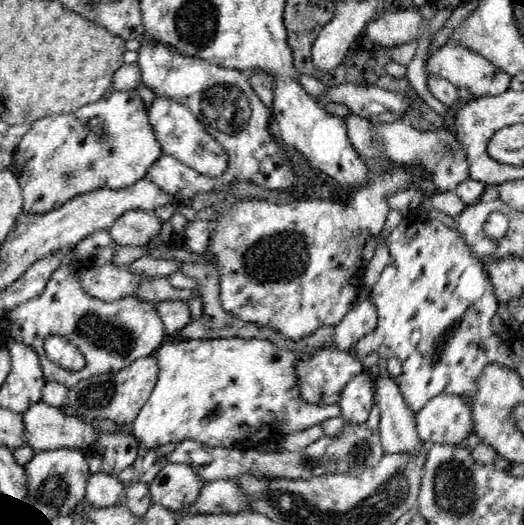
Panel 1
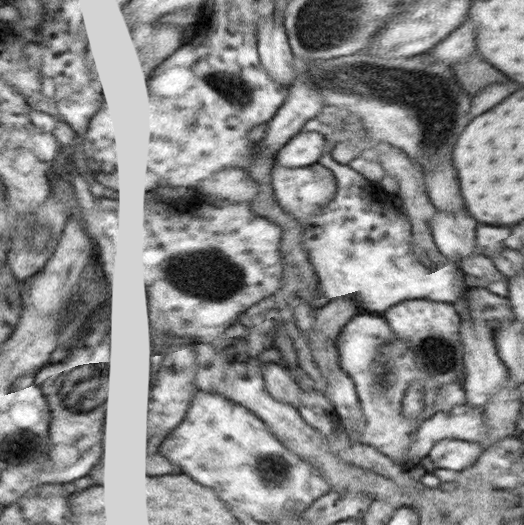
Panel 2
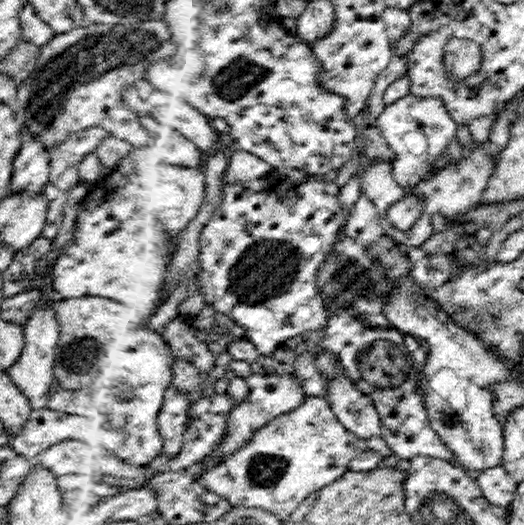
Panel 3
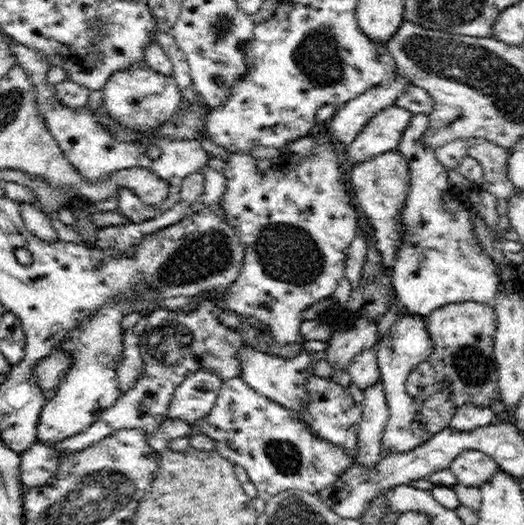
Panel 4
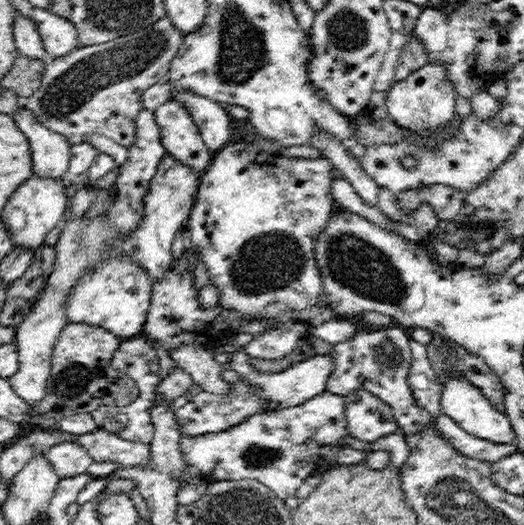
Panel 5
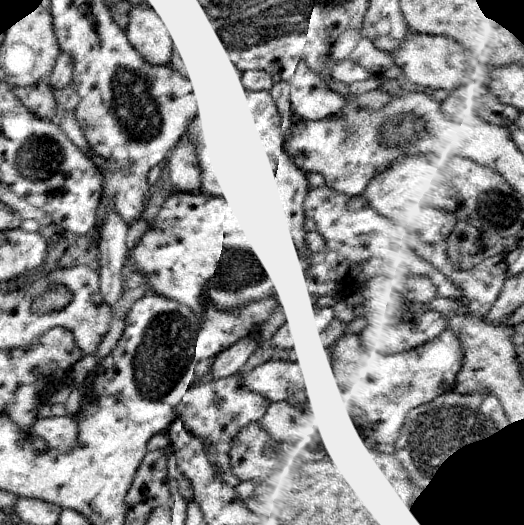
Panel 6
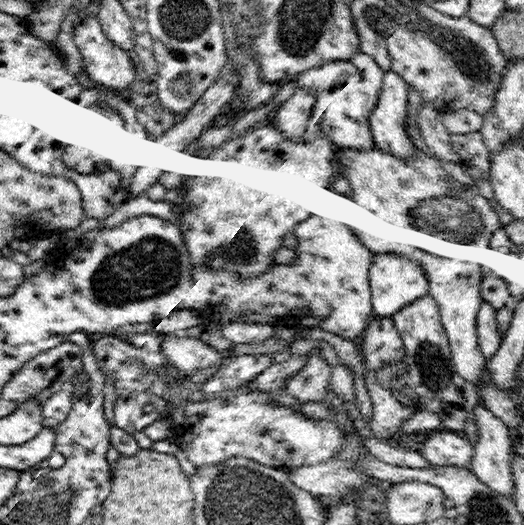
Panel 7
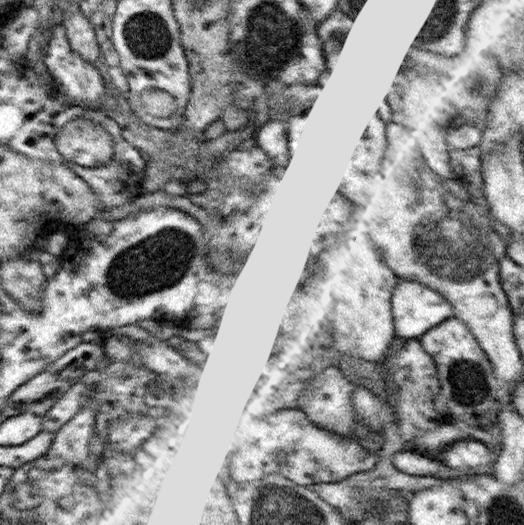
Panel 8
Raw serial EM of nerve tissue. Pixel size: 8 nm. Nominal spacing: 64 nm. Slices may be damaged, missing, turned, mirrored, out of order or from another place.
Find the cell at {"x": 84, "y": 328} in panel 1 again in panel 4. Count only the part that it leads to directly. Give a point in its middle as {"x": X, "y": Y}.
{"x": 411, "y": 423}

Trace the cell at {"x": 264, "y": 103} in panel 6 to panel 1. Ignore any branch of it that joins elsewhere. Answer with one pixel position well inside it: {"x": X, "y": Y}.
{"x": 356, "y": 402}

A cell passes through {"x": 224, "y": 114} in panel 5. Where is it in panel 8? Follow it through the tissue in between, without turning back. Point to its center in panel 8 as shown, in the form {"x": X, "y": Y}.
{"x": 270, "y": 139}

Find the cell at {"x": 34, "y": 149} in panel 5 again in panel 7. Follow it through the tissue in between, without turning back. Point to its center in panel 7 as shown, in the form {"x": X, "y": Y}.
{"x": 520, "y": 89}

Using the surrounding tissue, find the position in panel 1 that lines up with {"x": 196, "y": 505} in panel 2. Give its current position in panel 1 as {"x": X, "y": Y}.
{"x": 64, "y": 93}

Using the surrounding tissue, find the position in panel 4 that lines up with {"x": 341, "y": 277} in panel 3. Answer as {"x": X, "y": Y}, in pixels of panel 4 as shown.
{"x": 213, "y": 257}

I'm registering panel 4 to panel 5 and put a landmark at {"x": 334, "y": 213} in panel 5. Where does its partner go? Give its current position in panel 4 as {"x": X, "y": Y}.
{"x": 226, "y": 207}

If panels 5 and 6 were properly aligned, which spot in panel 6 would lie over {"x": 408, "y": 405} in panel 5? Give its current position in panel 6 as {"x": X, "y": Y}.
{"x": 213, "y": 464}

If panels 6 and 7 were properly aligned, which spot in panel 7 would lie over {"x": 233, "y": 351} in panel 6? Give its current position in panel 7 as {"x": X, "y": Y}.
{"x": 183, "y": 314}

